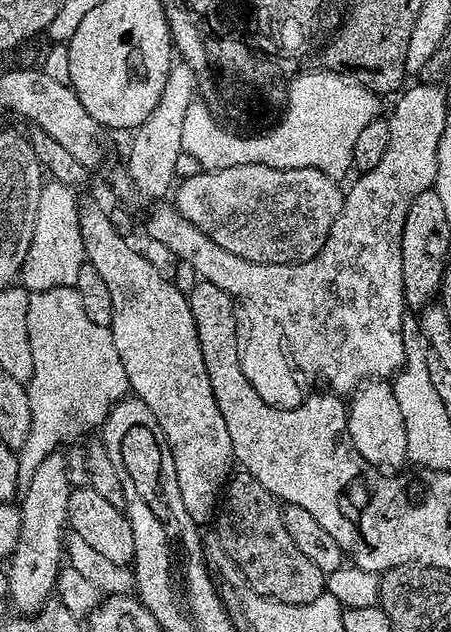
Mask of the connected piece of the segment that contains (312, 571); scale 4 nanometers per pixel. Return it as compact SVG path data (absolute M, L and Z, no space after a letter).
M237 469L229 477L223 491L222 501L214 514L216 522L216 538L220 541L219 549L240 570L240 577L246 583L247 589L253 594L261 594L282 604L310 604L310 600L318 600L318 596L325 593L326 575L320 571L318 564L310 564L302 552L298 552L298 544L290 540L290 534L286 532L286 524L280 515L282 506L277 498L269 490L262 488L250 472Z

